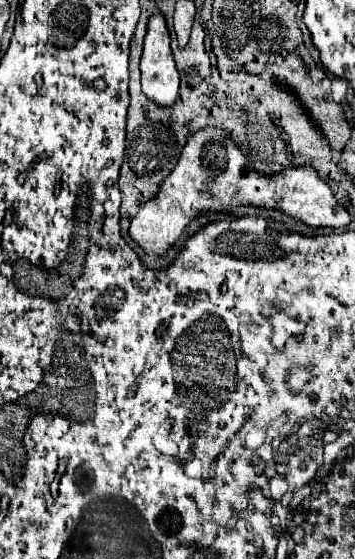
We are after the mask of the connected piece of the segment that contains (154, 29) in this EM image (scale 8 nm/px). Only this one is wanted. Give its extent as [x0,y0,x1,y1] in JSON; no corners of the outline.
[142,16,180,106]

